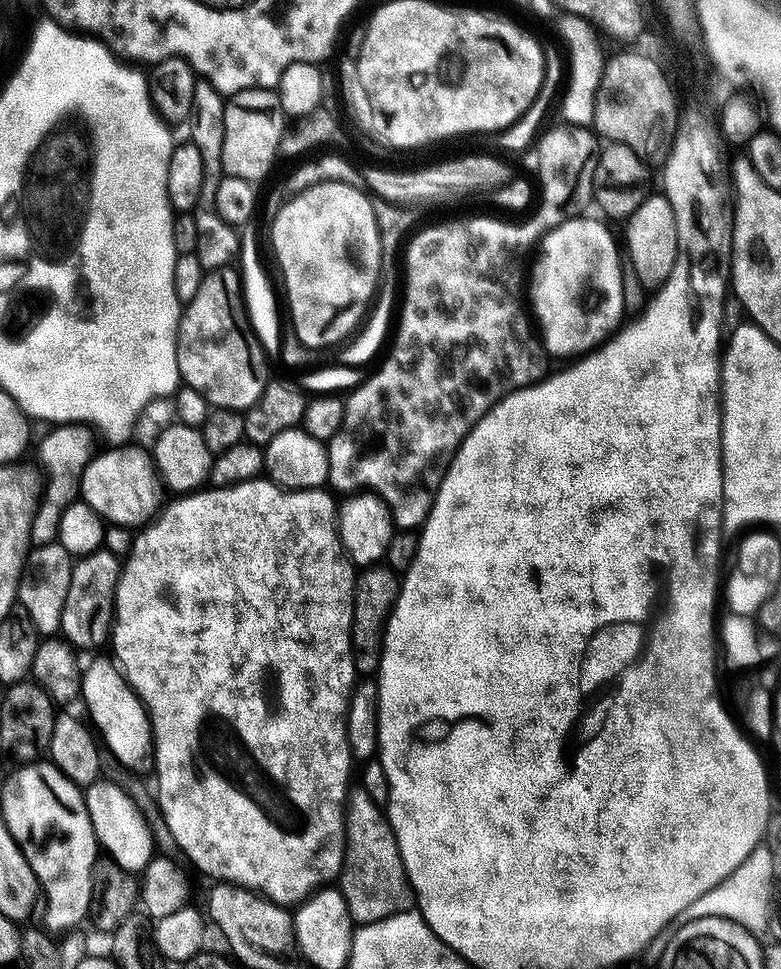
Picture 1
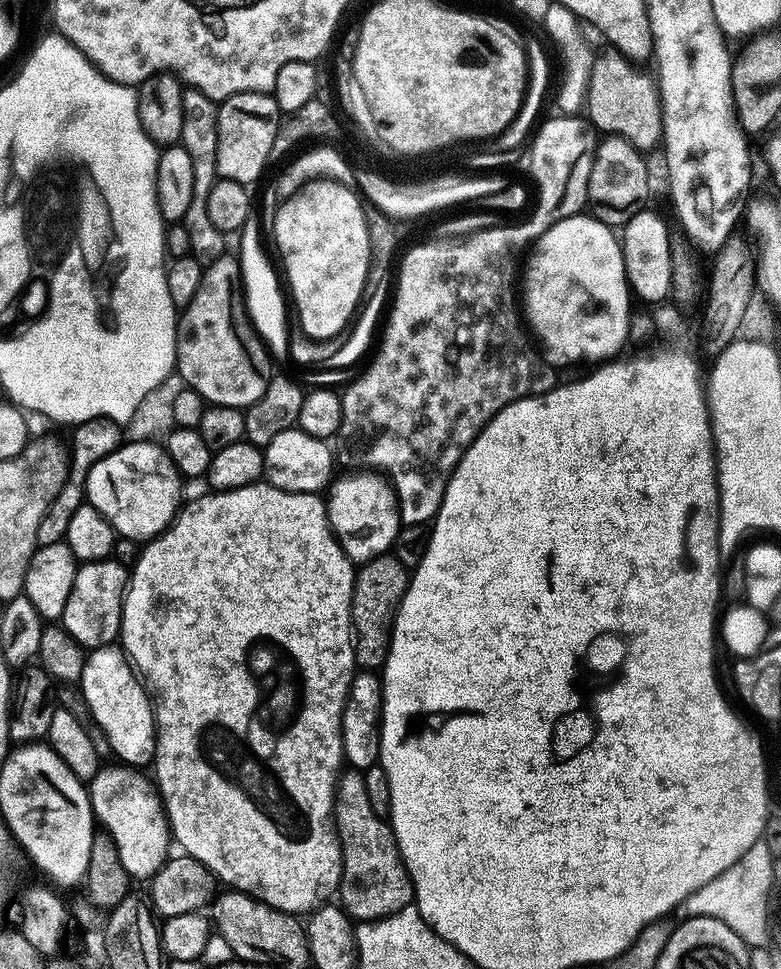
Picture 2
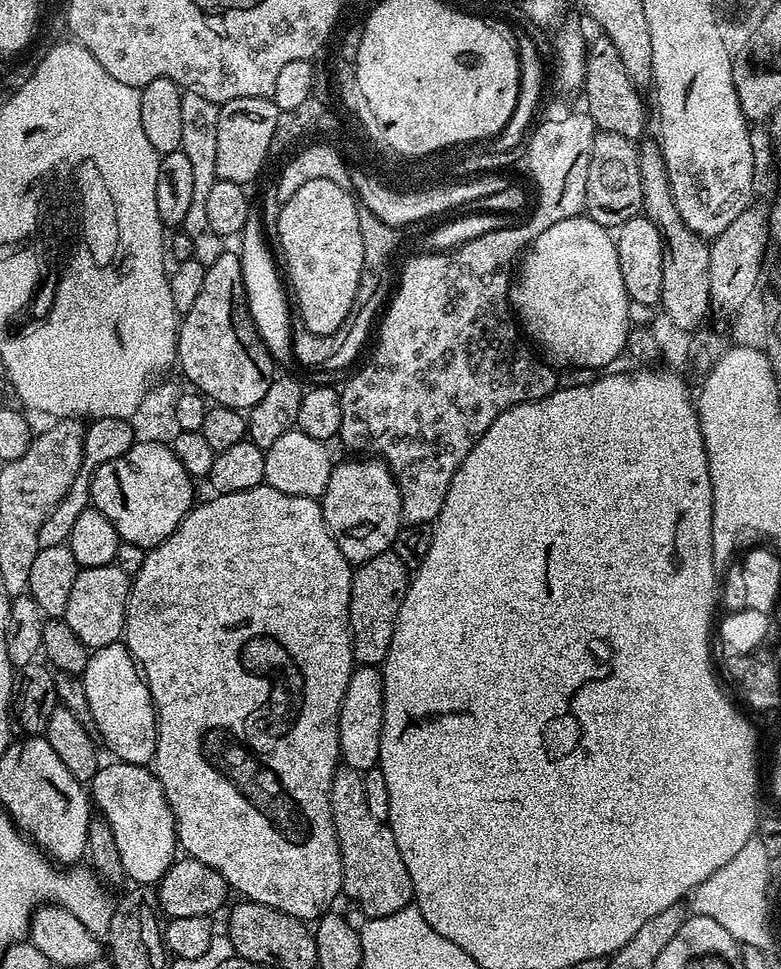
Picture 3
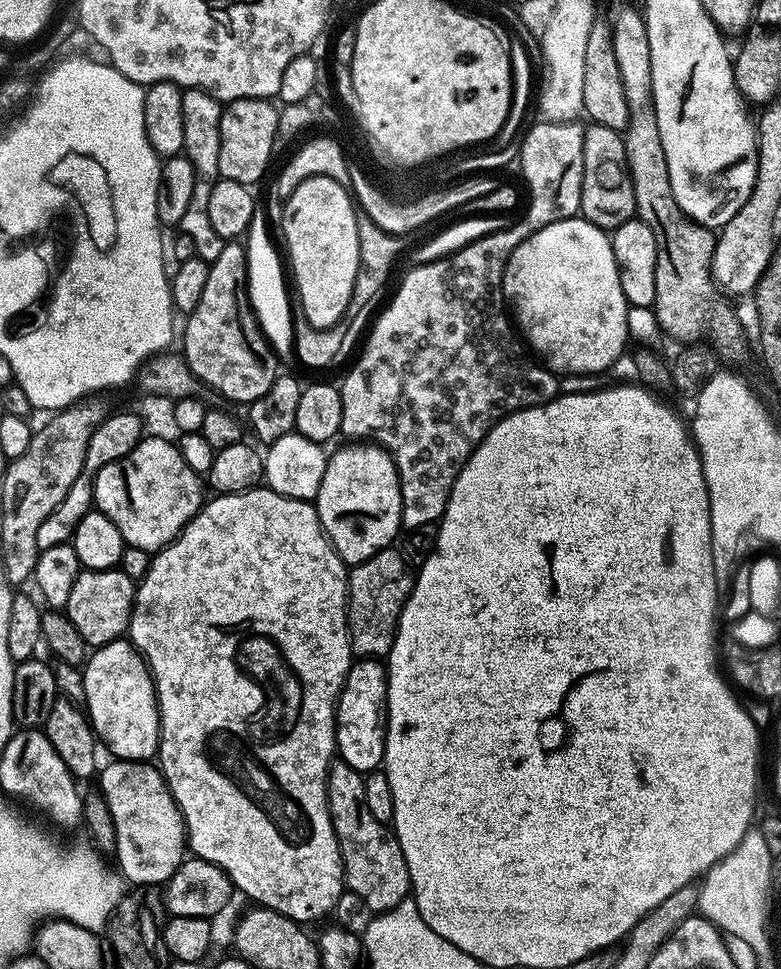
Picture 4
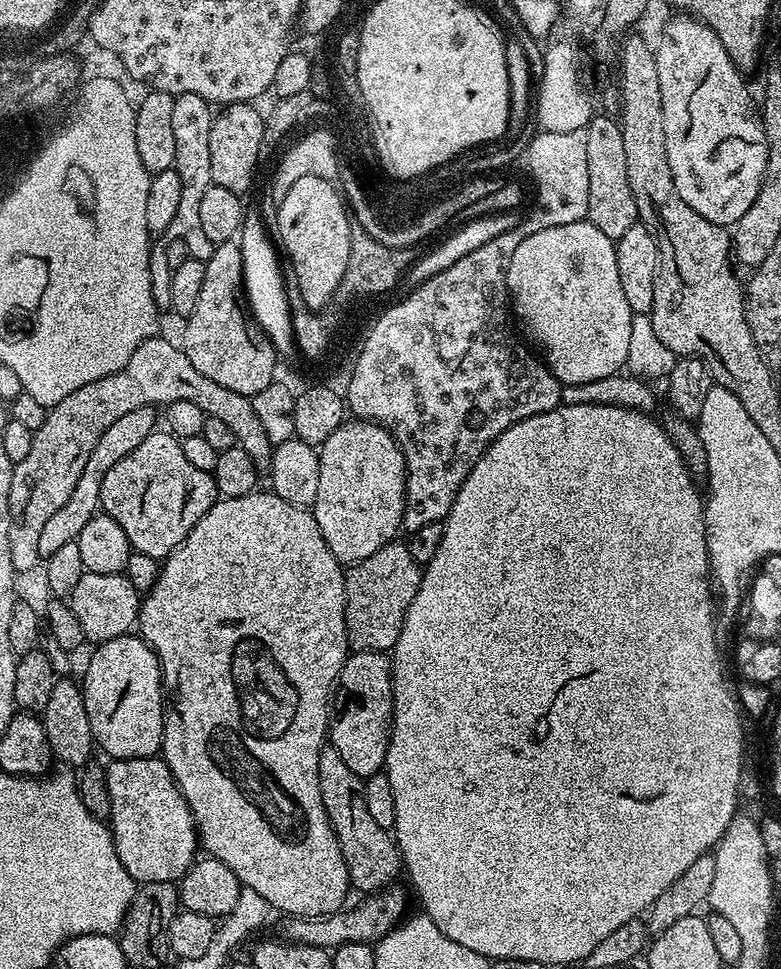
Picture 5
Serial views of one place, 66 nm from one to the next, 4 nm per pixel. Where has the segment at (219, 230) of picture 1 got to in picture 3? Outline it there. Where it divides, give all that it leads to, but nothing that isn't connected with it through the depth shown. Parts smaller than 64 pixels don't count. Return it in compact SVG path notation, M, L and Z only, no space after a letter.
M181 91L182 98L182 142L179 151L190 158L190 166L194 169L194 198L190 202L190 210L184 219L182 230L190 234L190 242L194 242L194 259L204 265L213 264L226 251L225 241L214 232L206 214L206 198L210 188L217 182L216 159L218 158L218 114L219 107L207 100L200 92Z

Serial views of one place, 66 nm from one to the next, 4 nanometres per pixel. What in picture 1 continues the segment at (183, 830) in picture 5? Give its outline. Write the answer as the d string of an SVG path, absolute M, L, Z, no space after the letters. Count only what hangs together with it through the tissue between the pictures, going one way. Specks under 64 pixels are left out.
M101 778L95 784L89 784L84 792L84 805L88 808L90 822L94 826L99 847L118 866L133 874L143 873L154 858L152 832L146 818L140 812L140 805L124 788L111 784L107 778Z

